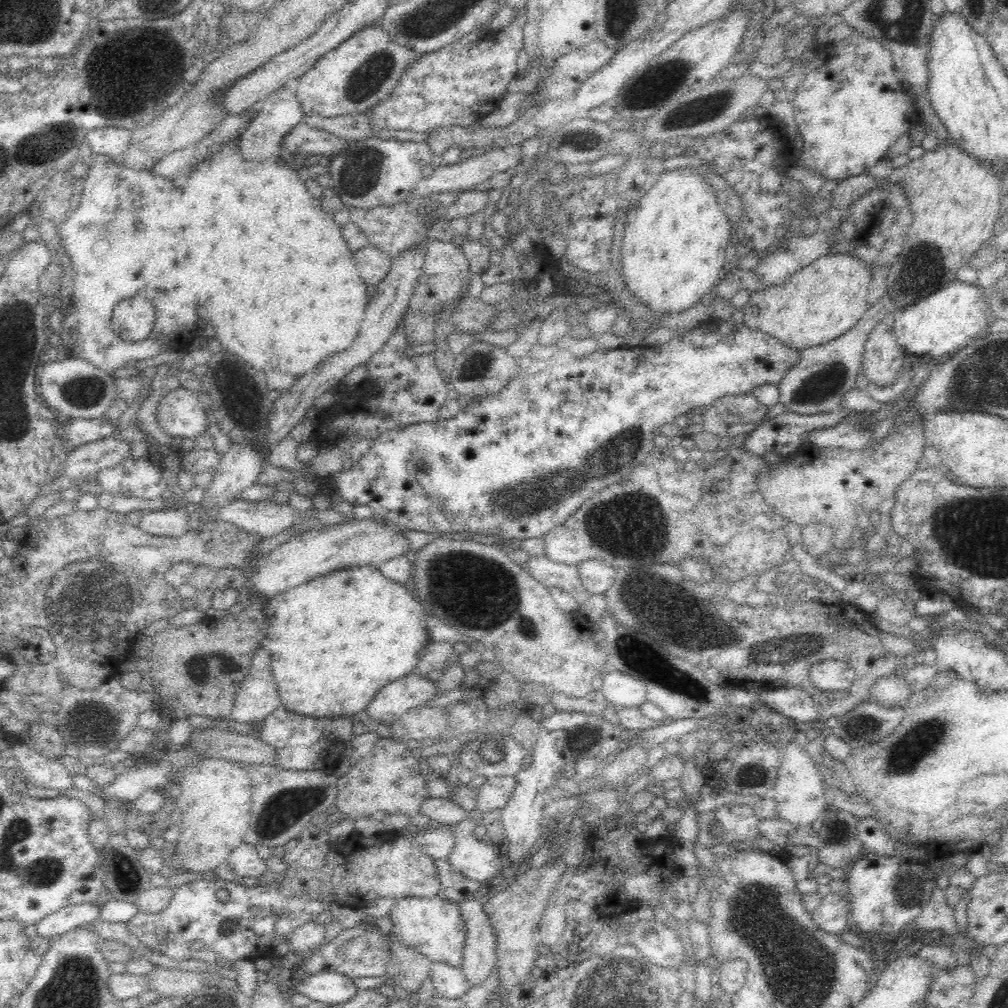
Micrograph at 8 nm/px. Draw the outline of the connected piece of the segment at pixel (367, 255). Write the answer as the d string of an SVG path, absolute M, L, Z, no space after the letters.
M370 244L353 251L353 261L364 284L372 286L370 290L386 278L391 267L390 257L383 250Z

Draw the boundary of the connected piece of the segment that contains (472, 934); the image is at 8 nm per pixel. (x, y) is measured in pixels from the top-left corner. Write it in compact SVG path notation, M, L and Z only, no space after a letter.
M475 896L459 904L465 922L466 940L460 966L470 987L476 988L490 978L495 970L496 933L483 910L482 896Z

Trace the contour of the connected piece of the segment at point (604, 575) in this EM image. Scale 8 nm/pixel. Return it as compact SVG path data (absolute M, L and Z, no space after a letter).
M592 558L576 564L582 587L591 595L602 594L612 586L616 568L603 560Z

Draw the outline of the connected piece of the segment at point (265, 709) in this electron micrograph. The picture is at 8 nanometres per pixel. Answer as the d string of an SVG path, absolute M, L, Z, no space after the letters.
M258 650L258 660L248 668L248 674L235 696L235 703L227 719L247 728L251 723L261 721L282 701L276 694L277 684L271 676L268 654Z

